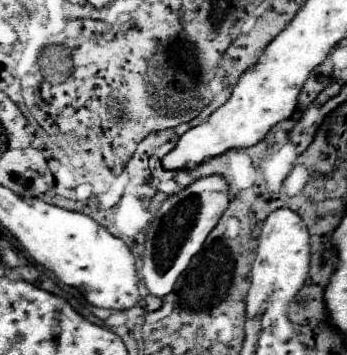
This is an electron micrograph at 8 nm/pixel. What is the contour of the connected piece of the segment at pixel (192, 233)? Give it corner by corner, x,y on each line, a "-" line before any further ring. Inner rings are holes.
218,174
200,178
182,192
164,200
148,228
146,250
142,258
142,276
150,294
162,298
172,292
174,282
186,270
190,258
200,252
206,236
218,224
228,204
230,204
228,182

